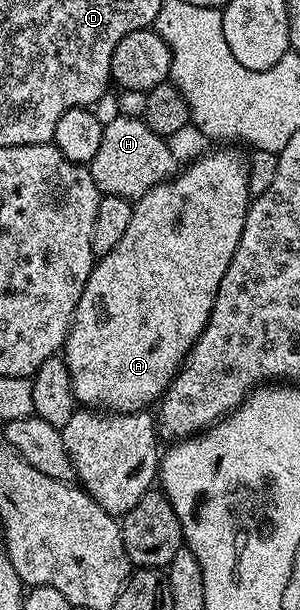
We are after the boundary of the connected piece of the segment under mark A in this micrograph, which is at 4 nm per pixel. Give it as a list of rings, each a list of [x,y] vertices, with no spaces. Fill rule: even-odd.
[[[225,145],[217,150],[221,151],[211,152],[210,150],[201,155],[200,158],[190,162],[180,173],[168,179],[166,183],[155,185],[155,189],[151,189],[143,198],[136,200],[133,203],[131,222],[127,224],[127,230],[123,232],[119,245],[115,245],[111,253],[100,256],[94,262],[93,272],[85,282],[83,297],[79,297],[79,305],[75,305],[75,313],[73,320],[69,322],[69,332],[65,337],[63,348],[63,358],[71,373],[71,389],[75,393],[78,404],[89,409],[100,409],[110,413],[144,411],[152,408],[169,388],[171,381],[177,376],[177,371],[185,364],[185,358],[189,356],[189,352],[197,343],[197,338],[203,333],[213,312],[215,293],[219,293],[219,281],[223,281],[223,273],[227,273],[227,265],[231,265],[231,257],[235,257],[235,249],[243,237],[243,225],[251,202],[249,164],[246,156],[244,154],[241,156],[237,152],[240,150],[233,145]]]

